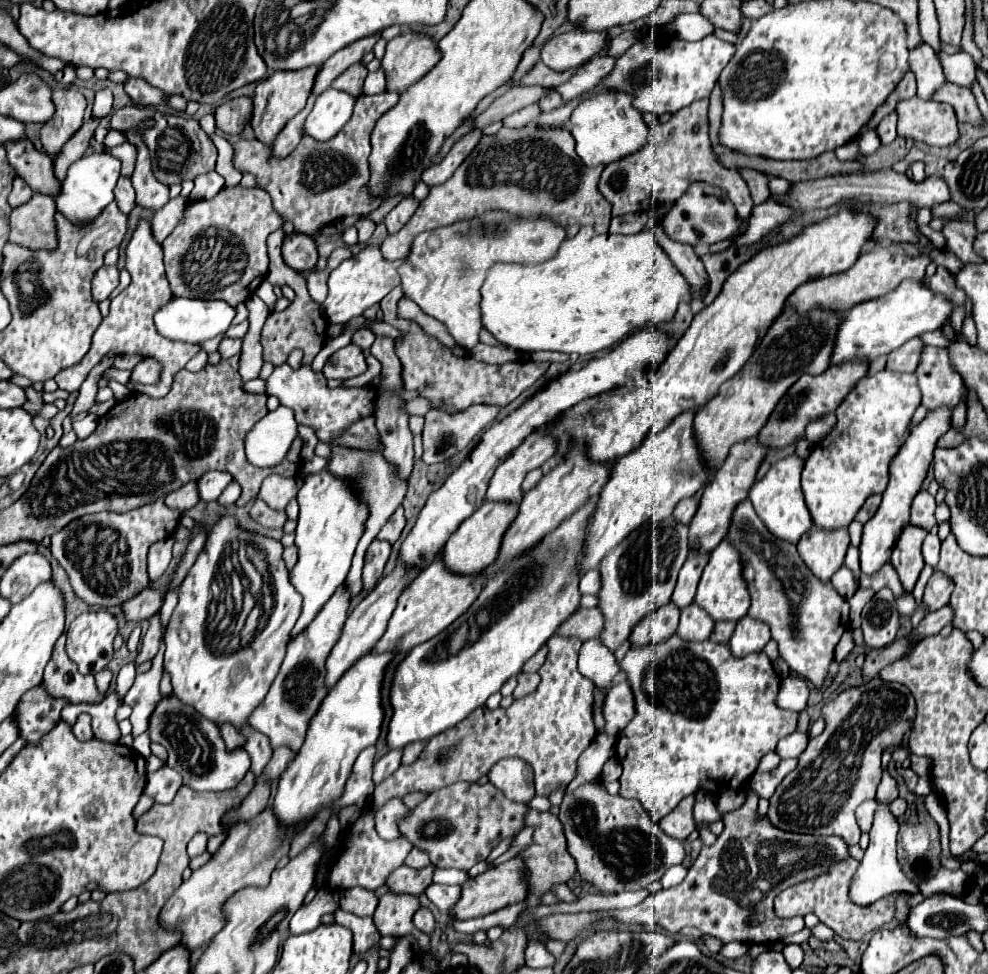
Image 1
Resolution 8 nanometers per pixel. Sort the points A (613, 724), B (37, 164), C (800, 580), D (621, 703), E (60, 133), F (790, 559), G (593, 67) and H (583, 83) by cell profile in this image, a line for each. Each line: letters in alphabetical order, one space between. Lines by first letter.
A D
B
C F
E
G H

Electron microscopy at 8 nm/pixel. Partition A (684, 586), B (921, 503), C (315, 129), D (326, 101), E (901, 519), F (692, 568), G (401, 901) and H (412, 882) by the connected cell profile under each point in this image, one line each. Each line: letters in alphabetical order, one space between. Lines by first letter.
A F
B
C D
E
G
H

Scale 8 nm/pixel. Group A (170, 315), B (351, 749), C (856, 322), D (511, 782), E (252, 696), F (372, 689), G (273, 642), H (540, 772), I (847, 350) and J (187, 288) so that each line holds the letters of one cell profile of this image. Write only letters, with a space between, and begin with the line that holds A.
A
B F
C I
D
E G
H
J

